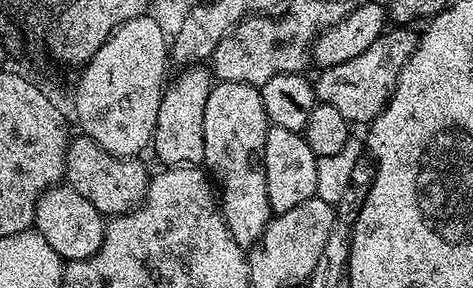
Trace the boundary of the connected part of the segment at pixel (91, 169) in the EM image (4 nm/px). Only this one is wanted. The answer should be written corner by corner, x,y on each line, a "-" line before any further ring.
76,134
68,142
64,180
67,187
82,194
82,198
86,198
86,202
90,202
90,206
94,206
94,210
98,210
101,216
111,218
141,203
148,187
150,172
147,172
140,162
136,158
111,156
109,152
98,147
89,136

